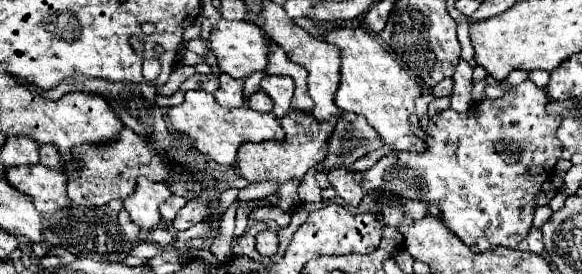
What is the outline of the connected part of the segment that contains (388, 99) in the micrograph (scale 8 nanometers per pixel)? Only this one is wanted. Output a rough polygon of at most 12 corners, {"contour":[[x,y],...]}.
{"contour":[[334,25],[334,103],[394,149],[422,151],[410,113],[422,87],[362,27]]}

